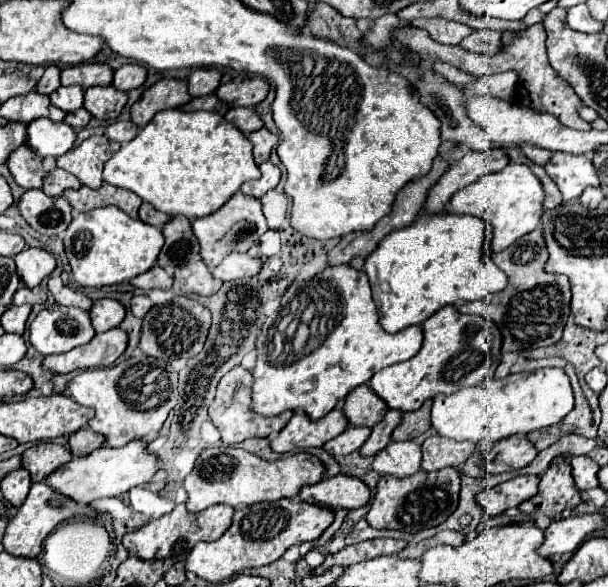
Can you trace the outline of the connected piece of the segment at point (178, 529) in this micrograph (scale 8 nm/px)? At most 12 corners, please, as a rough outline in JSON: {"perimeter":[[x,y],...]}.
{"perimeter":[[185,503],[127,533],[141,559],[185,561],[195,543],[215,541],[235,509]]}

